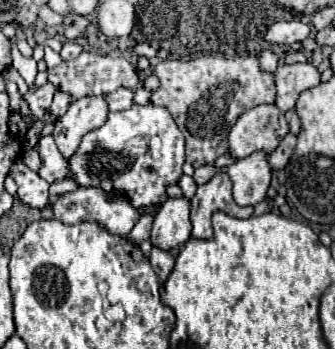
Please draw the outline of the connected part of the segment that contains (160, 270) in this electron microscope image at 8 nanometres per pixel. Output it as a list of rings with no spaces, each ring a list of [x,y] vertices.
[[[157,246],[151,248],[149,262],[151,262],[151,266],[153,266],[153,270],[157,272],[157,276],[159,276],[161,282],[165,282],[165,278],[171,274],[171,270],[173,270],[173,266],[175,266],[175,258],[173,258],[169,252],[165,252],[165,250],[157,248]]]

